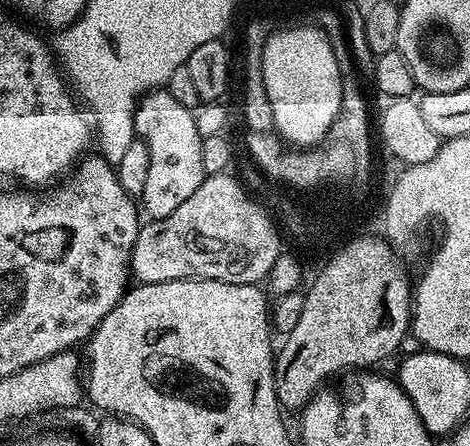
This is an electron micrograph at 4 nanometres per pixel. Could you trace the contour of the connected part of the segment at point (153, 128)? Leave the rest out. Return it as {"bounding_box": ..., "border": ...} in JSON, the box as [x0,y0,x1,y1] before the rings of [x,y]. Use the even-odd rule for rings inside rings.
{"bounding_box":[134,88,208,221],"border":[[[165,88],[145,94],[138,102],[134,111],[134,131],[148,147],[148,179],[144,182],[140,205],[149,220],[162,221],[172,215],[180,203],[185,203],[208,176],[204,171],[204,159],[200,159],[203,137],[196,131],[194,109],[172,99]]]}

